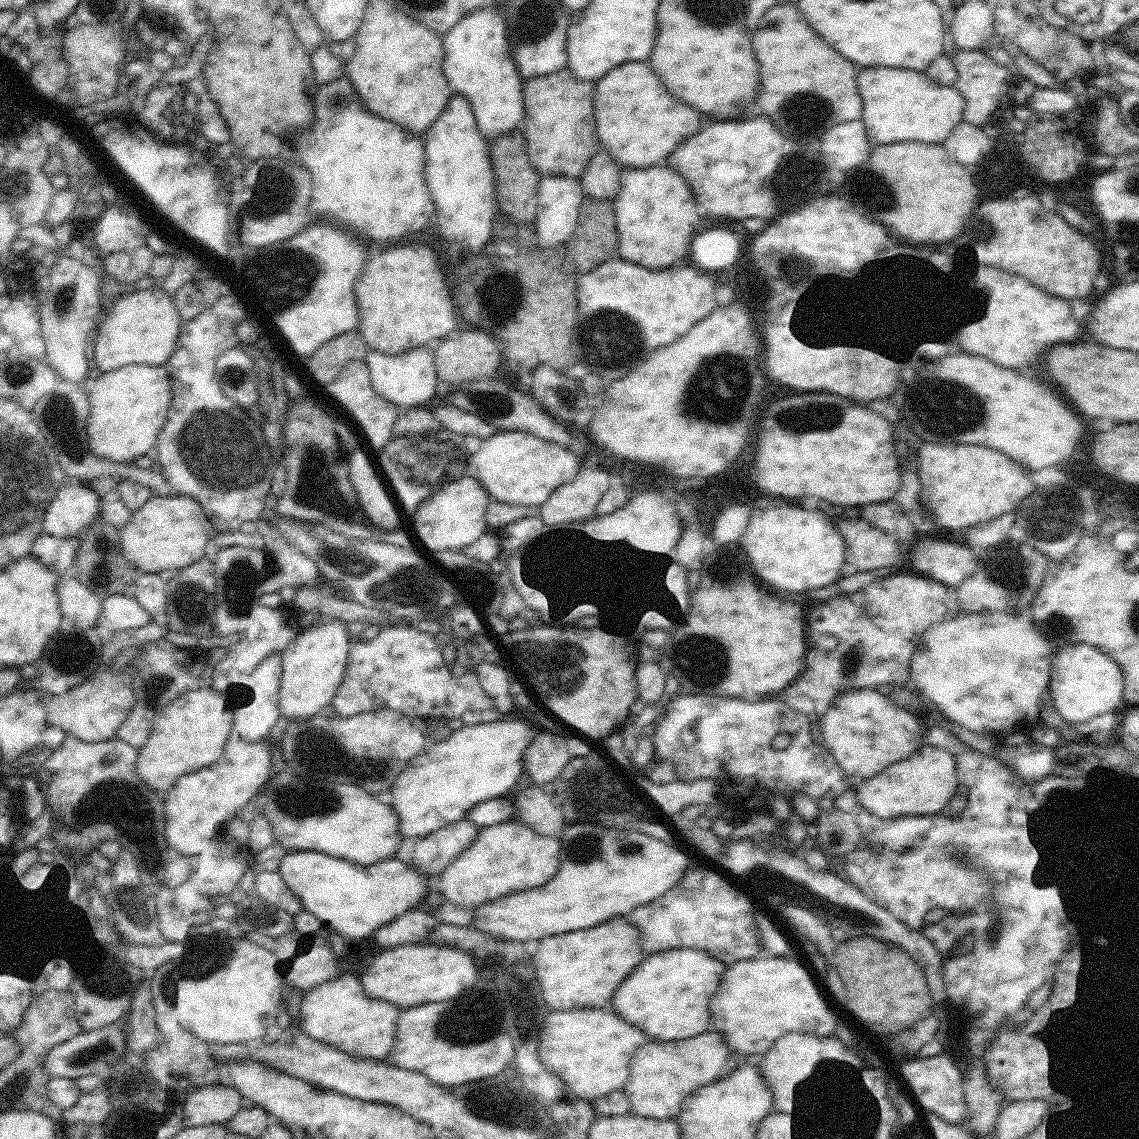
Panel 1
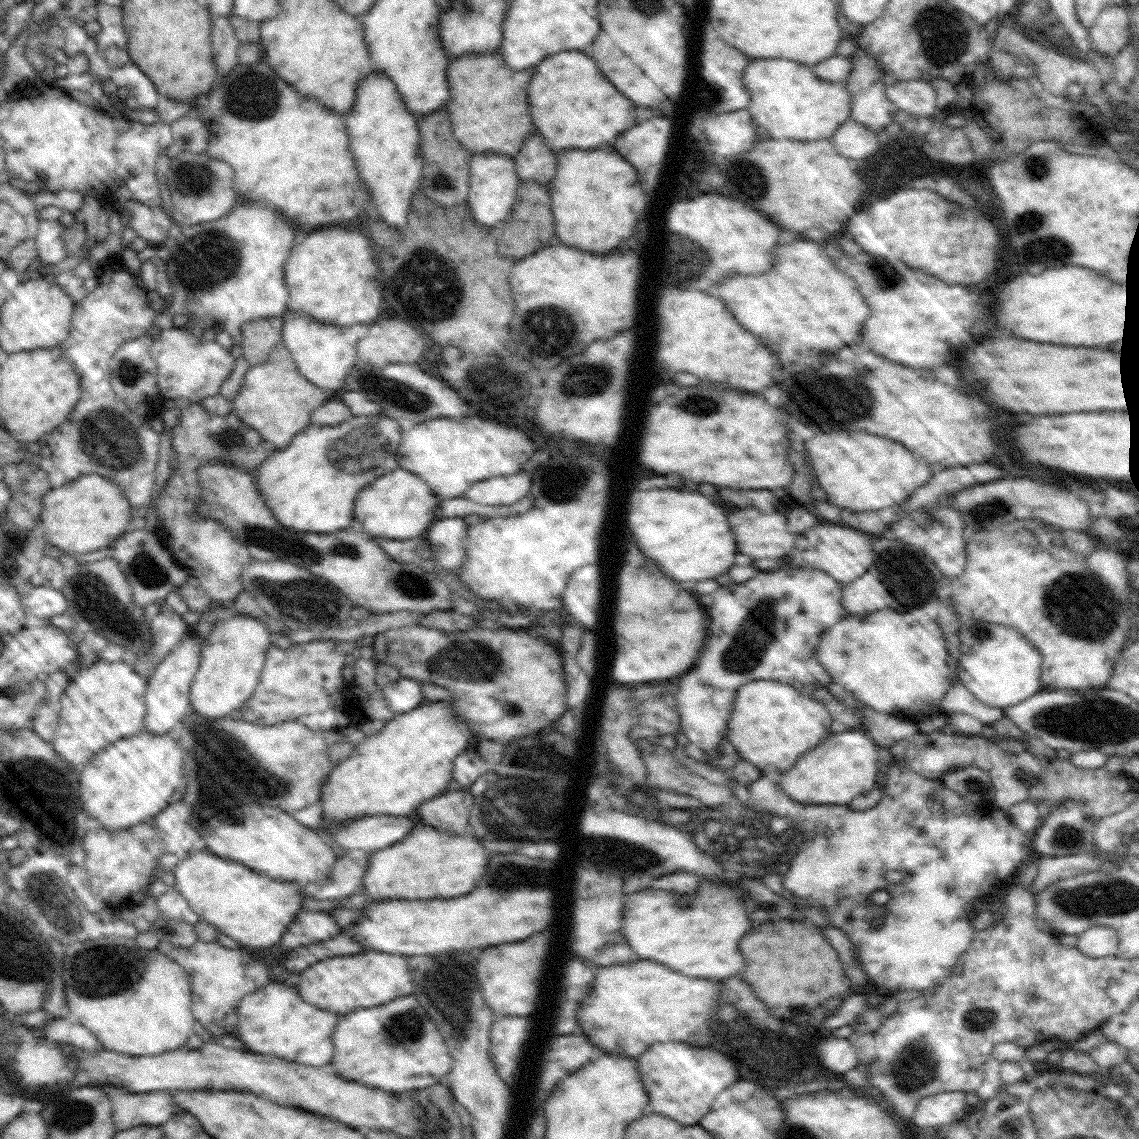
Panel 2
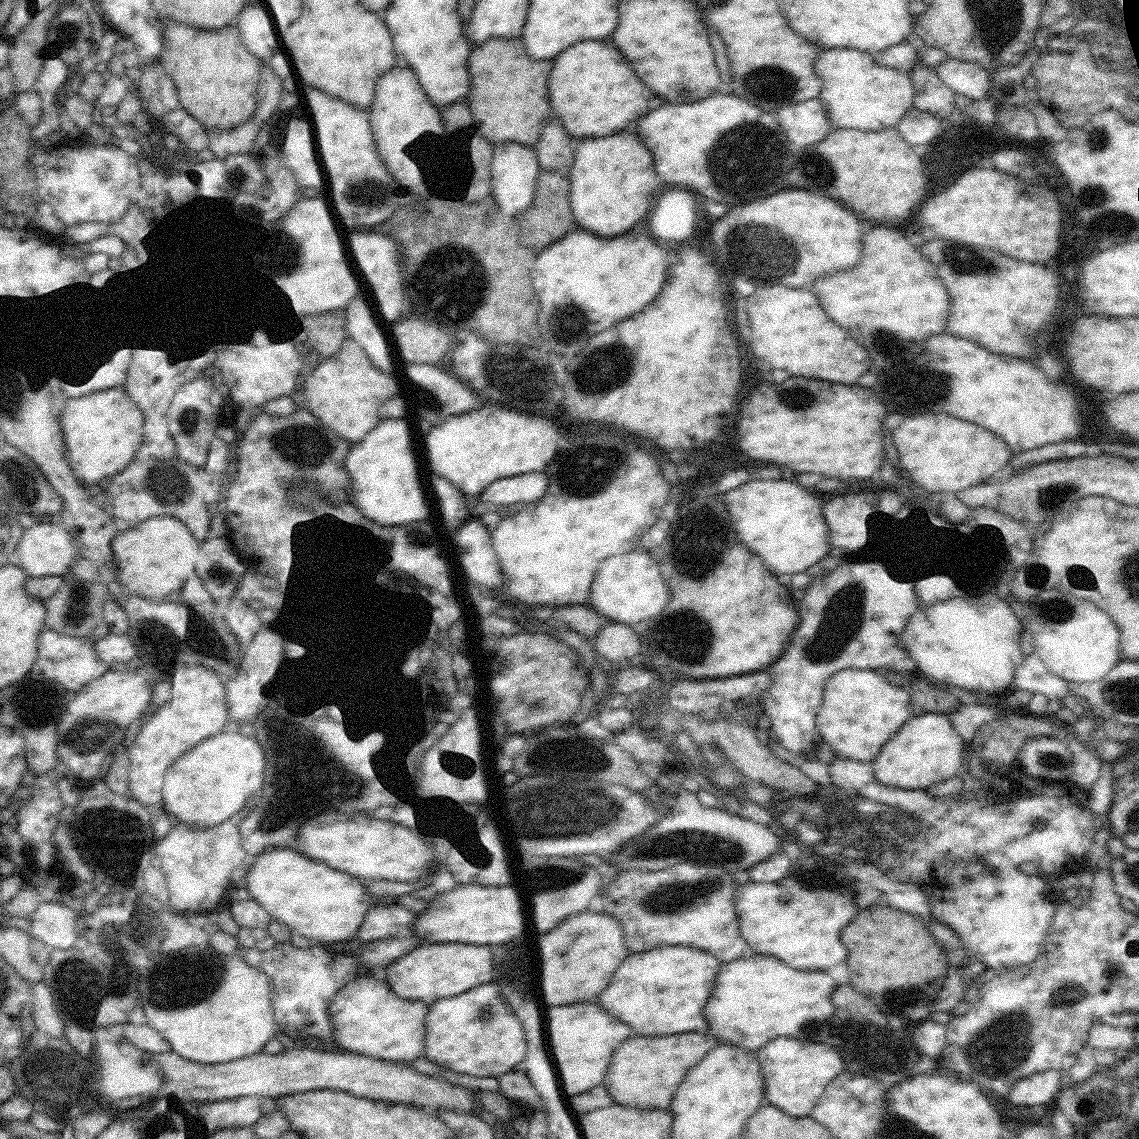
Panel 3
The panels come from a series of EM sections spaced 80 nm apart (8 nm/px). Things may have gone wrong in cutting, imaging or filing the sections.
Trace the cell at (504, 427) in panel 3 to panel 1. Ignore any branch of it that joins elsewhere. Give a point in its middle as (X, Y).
(515, 468)

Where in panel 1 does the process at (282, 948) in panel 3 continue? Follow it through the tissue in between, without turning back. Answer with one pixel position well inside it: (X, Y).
(306, 962)

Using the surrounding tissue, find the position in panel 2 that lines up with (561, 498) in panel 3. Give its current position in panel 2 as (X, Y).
(535, 503)

